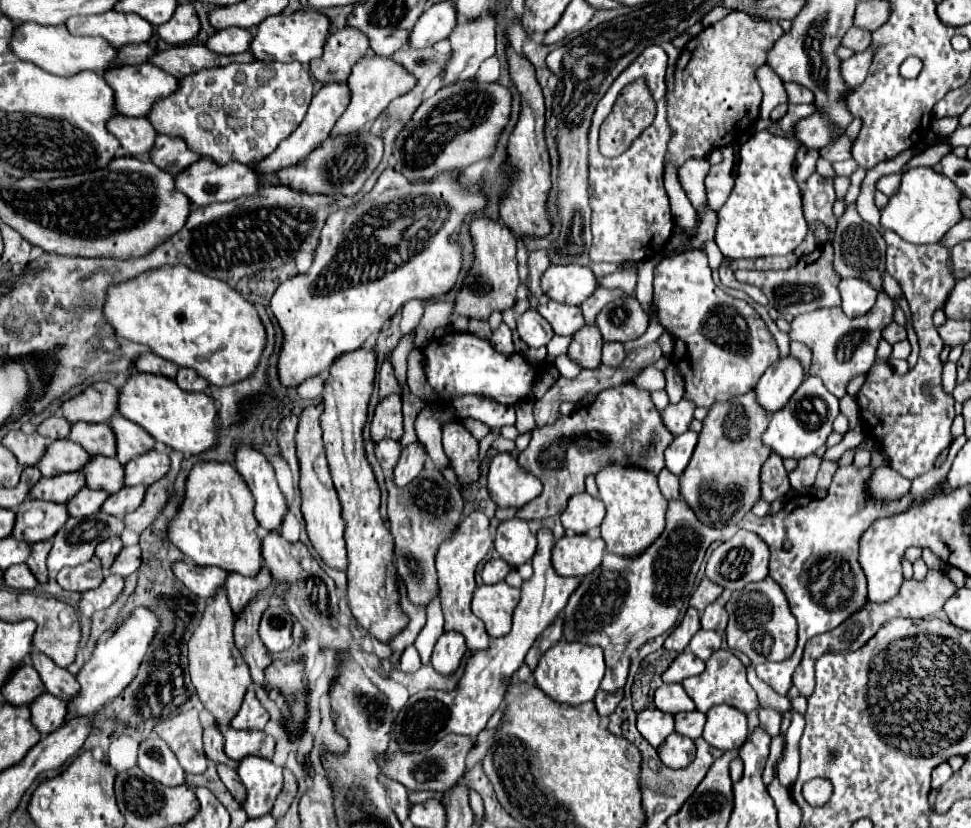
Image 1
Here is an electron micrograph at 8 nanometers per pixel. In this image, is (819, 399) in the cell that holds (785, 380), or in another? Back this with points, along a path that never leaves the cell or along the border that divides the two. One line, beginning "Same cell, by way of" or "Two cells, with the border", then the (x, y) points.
Two cells, with the border (770, 417), (783, 410), (786, 403), (792, 398), (792, 395), (800, 388), (805, 378)

